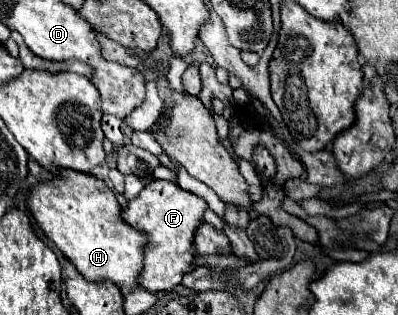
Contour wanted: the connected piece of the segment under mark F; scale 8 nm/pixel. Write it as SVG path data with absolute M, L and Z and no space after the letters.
M155 179L147 183L137 199L129 201L123 209L123 221L135 229L141 229L149 237L149 251L145 253L145 269L141 273L141 287L147 291L171 291L181 285L187 271L195 271L193 259L193 239L197 227L203 225L203 215L207 211L207 201L181 189L177 183Z

